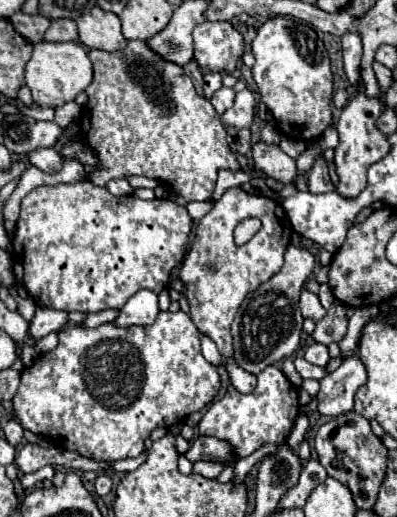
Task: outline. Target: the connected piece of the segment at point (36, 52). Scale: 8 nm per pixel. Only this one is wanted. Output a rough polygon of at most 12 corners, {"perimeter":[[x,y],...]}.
{"perimeter":[[39,42],[25,84],[41,108],[57,108],[93,80],[77,42]]}

